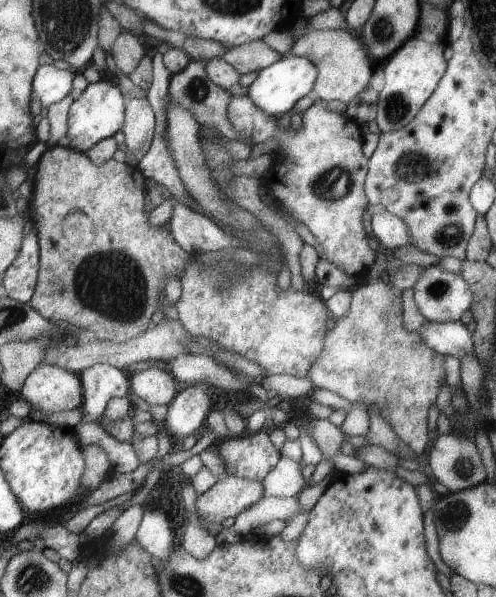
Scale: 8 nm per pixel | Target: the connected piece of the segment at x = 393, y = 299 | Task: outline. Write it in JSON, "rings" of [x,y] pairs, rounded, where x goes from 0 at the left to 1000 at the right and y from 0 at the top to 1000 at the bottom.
{"rings":[[[760,467],[756,472],[722,476],[710,486],[708,496],[708,518],[702,521],[698,529],[688,529],[675,534],[675,544],[669,553],[661,553],[661,563],[657,576],[653,576],[655,588],[649,595],[641,596],[635,615],[625,616],[619,631],[635,643],[641,652],[657,652],[671,658],[692,663],[706,673],[732,673],[742,682],[750,680],[762,687],[762,693],[772,697],[792,717],[792,722],[817,740],[823,752],[831,752],[839,762],[851,765],[851,754],[859,750],[863,744],[863,683],[875,678],[879,673],[879,663],[887,660],[887,650],[891,650],[891,640],[897,640],[899,633],[899,613],[895,613],[895,595],[879,590],[877,585],[867,583],[853,568],[845,556],[827,556],[815,549],[813,534],[813,496],[810,487],[794,481],[794,477],[776,476],[770,467]]]}

